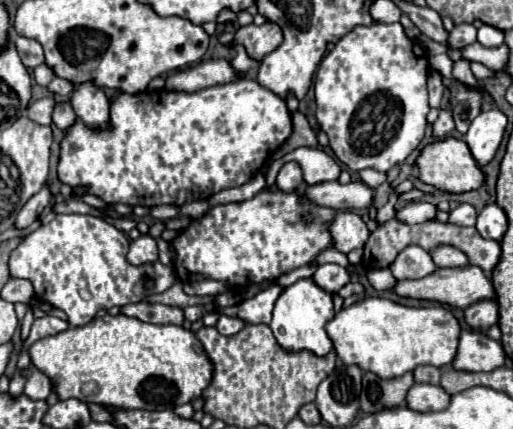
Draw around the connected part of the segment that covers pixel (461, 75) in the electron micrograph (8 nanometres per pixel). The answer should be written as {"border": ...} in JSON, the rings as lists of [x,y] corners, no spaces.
{"border":[[[455,61],[453,77],[455,77],[455,81],[459,81],[459,83],[463,83],[463,85],[467,85],[467,87],[473,87],[473,89],[477,89],[477,91],[483,91],[483,87],[479,85],[479,81],[477,81],[475,75],[471,73],[467,61]]]}

